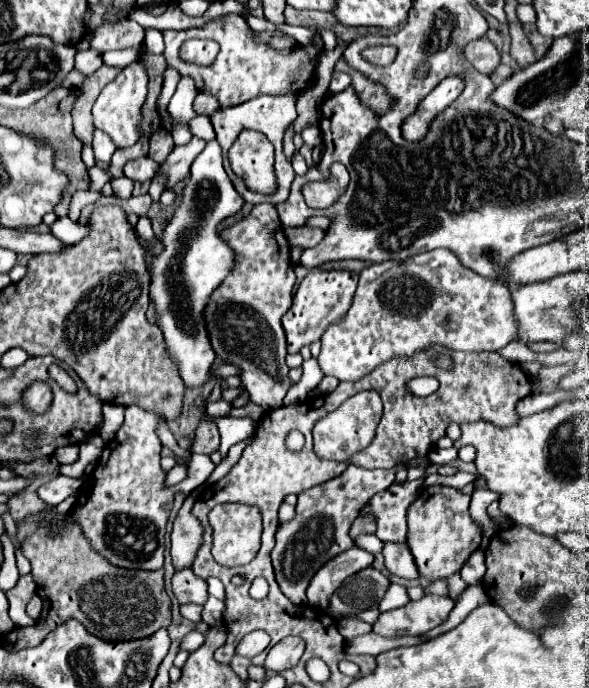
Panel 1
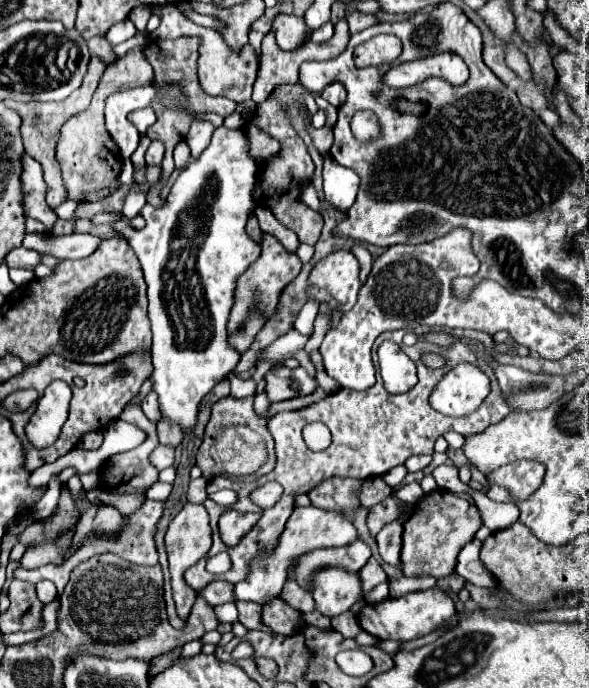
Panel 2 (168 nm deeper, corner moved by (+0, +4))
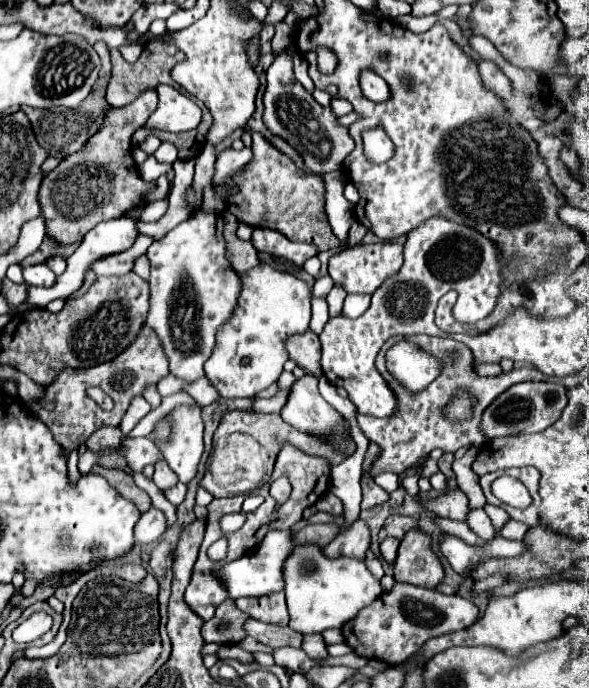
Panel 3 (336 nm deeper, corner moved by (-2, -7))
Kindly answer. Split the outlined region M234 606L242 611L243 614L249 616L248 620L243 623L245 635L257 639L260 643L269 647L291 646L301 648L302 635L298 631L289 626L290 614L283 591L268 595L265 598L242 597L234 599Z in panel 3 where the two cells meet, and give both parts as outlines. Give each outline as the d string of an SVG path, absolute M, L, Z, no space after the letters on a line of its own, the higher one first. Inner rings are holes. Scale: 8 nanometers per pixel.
M283 591L265 598L234 599L234 606L251 619L281 627L289 626L290 614Z
M248 618L243 623L245 635L257 639L260 643L269 647L291 646L301 648L302 635L298 631L287 627L281 627L270 623L262 623L257 619Z

